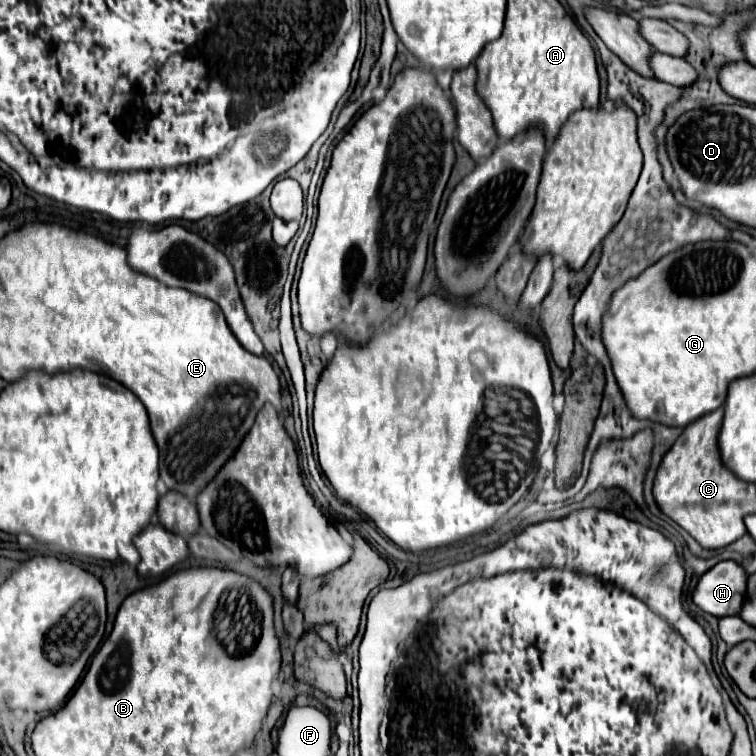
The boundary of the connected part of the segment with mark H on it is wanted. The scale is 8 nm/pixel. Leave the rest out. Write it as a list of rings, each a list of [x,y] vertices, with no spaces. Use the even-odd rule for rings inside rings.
[[[723,560],[699,578],[693,602],[717,618],[735,616],[745,602],[745,592],[747,572],[743,572],[743,566],[733,560]]]

